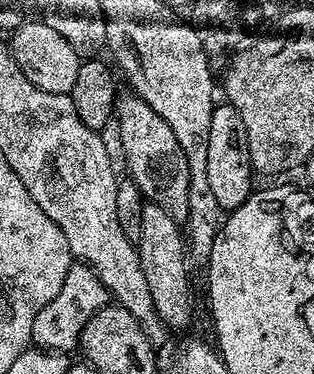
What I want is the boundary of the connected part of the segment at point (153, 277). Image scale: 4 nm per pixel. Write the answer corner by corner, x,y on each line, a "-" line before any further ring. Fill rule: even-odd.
146,203
139,241
135,246
139,265
143,265
143,277
147,277
147,289
151,293
155,313
170,332
187,330
193,323
193,287
189,284
187,240
178,220
167,217
159,205

